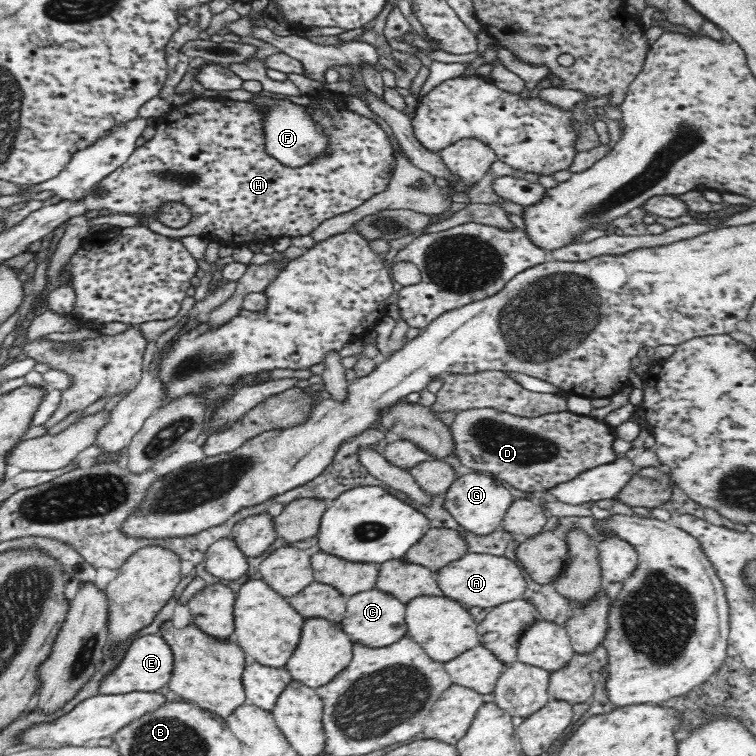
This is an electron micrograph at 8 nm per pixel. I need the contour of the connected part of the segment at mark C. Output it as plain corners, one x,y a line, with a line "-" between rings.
377,588
358,592
358,594
348,597
346,608
346,616
340,625
353,643
357,642
357,644
363,644
370,648
382,648
382,646
390,646
390,644
398,642
408,632
405,604
395,596

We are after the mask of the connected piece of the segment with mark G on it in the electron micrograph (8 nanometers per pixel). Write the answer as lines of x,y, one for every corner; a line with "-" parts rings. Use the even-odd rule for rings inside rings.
473,472
462,475
454,482
444,494
443,505
453,516
454,522
476,536
488,536
502,525
506,510
515,498
490,474

